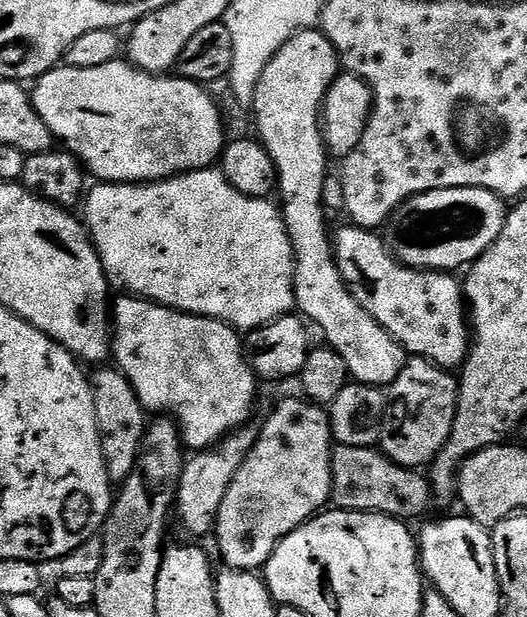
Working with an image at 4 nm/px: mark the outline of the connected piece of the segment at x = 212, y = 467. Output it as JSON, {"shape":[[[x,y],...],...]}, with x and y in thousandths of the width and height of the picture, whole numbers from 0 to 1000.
{"shape":[[[459,690],[448,700],[435,702],[416,720],[361,737],[351,747],[351,760],[343,765],[336,789],[336,815],[332,818],[332,843],[343,848],[353,870],[389,869],[412,854],[416,820],[423,820],[423,807],[431,807],[431,794],[469,736],[484,723],[490,695],[480,690]]]}

